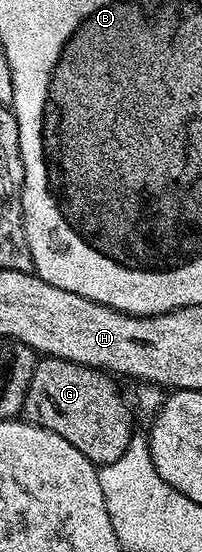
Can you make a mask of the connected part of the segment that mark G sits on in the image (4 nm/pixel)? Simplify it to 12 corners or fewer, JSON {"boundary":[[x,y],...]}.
{"boundary":[[42,356],[24,420],[98,467],[127,451],[133,413],[108,372]]}

